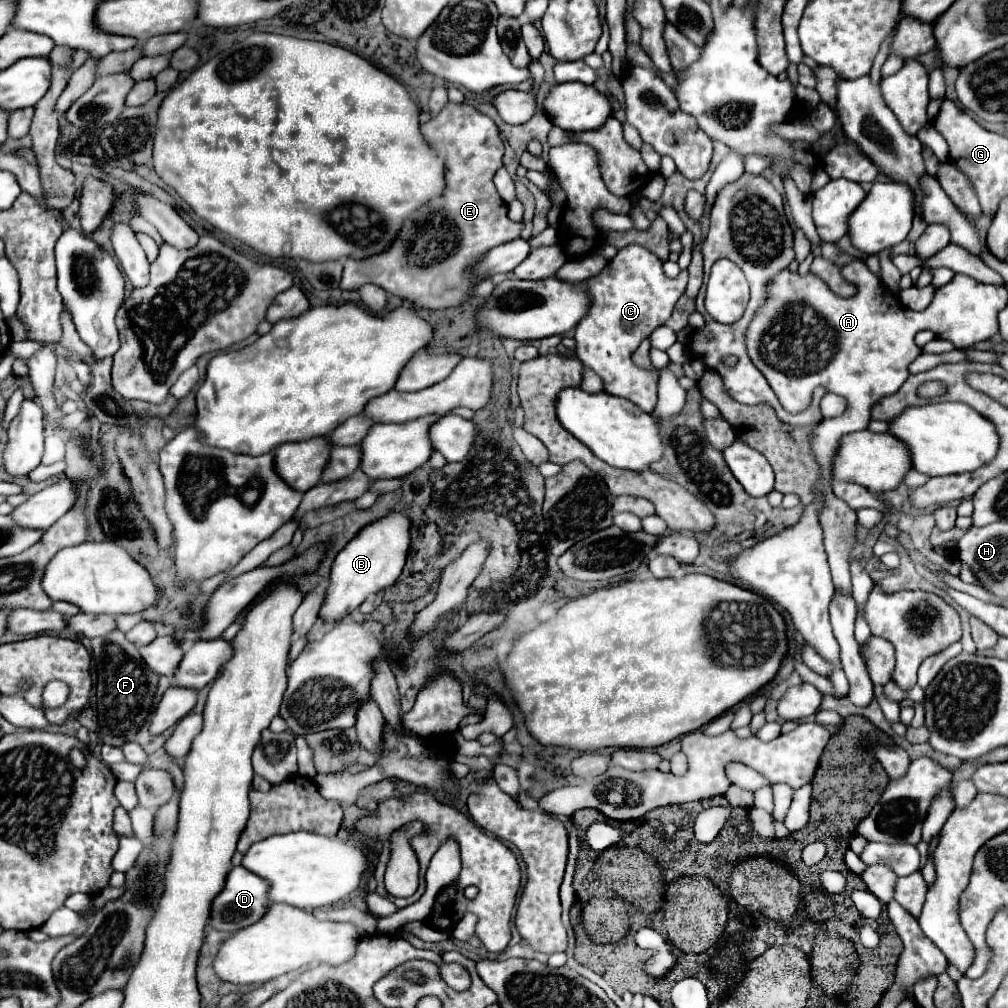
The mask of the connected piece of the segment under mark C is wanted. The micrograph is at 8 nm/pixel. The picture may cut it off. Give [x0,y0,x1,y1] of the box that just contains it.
[576,242,702,412]

